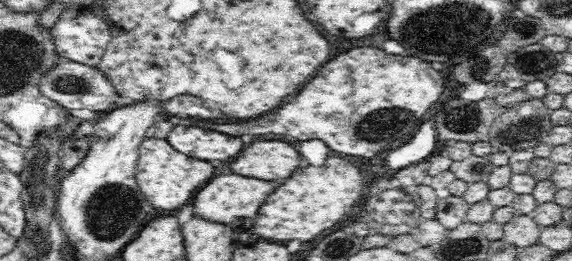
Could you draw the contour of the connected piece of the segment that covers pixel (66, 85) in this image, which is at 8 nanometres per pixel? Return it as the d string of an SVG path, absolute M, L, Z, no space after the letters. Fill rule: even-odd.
M62 60L43 73L39 81L39 92L66 110L110 111L120 106L116 102L120 95L97 66L88 66L72 60Z

